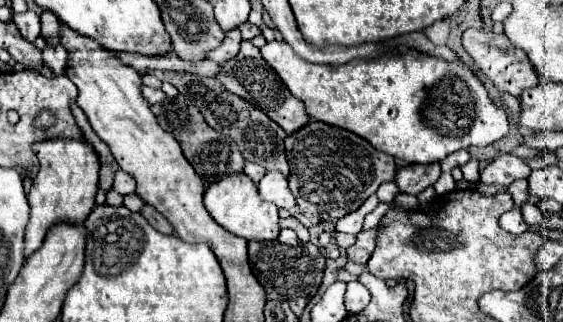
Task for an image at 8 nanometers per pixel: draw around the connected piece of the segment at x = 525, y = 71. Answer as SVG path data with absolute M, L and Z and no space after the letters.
M468 29L462 37L464 49L470 53L470 57L474 59L476 67L494 83L498 85L500 91L510 93L514 97L518 97L526 87L534 87L540 83L540 75L538 71L530 65L526 53L518 47L514 47L510 43L510 39L504 33L484 33L484 31L476 31L476 29Z

